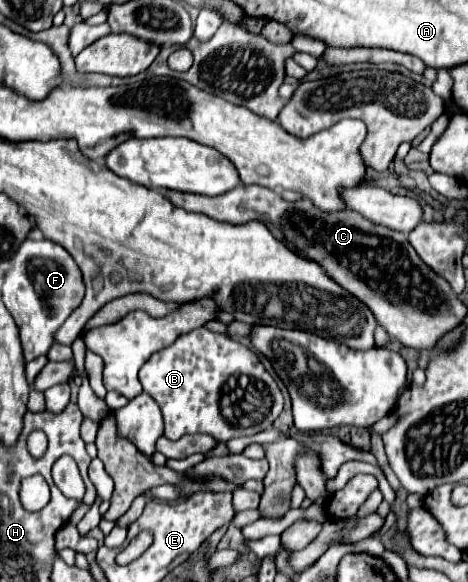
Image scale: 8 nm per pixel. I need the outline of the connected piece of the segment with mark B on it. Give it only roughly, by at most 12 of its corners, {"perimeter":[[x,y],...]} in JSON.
{"perimeter":[[204,327],[140,383],[168,439],[272,427],[284,407],[256,353]]}

